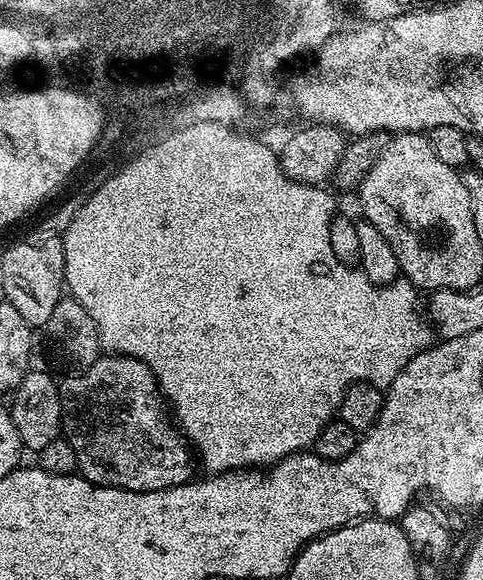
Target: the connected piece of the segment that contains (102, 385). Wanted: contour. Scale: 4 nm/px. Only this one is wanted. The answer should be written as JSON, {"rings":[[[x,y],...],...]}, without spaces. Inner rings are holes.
{"rings":[[[114,353],[104,354],[95,363],[89,365],[79,375],[71,375],[67,380],[59,383],[59,404],[63,414],[63,425],[61,428],[62,438],[66,439],[67,444],[73,449],[75,454],[75,466],[78,474],[84,479],[95,484],[97,487],[116,487],[126,491],[164,491],[170,487],[181,487],[184,483],[190,483],[193,479],[191,475],[191,459],[193,463],[193,451],[186,439],[183,438],[178,426],[173,422],[164,400],[161,398],[159,383],[155,375],[139,359],[134,359],[128,355],[116,355]]]}

